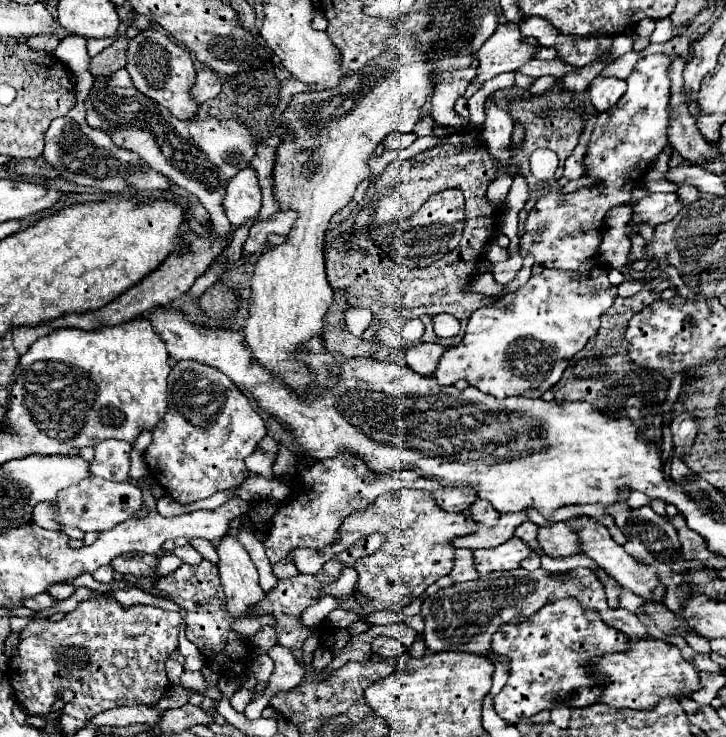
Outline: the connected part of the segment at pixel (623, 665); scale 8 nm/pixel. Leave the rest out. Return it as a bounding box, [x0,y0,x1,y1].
[591,640,699,708]

